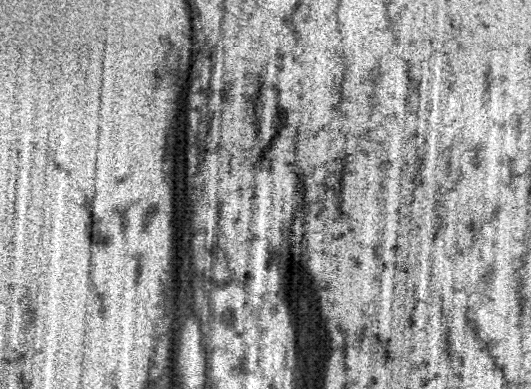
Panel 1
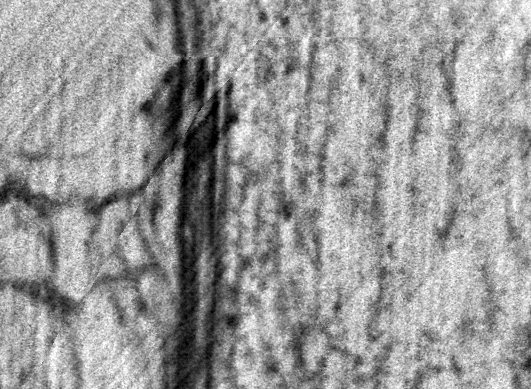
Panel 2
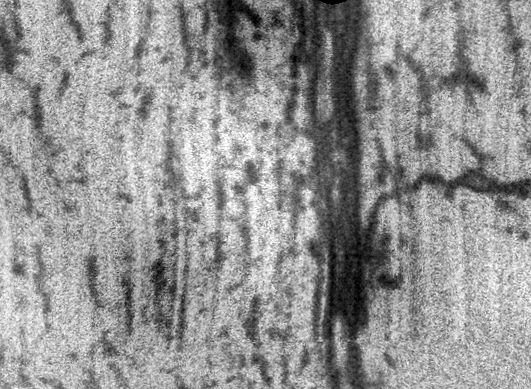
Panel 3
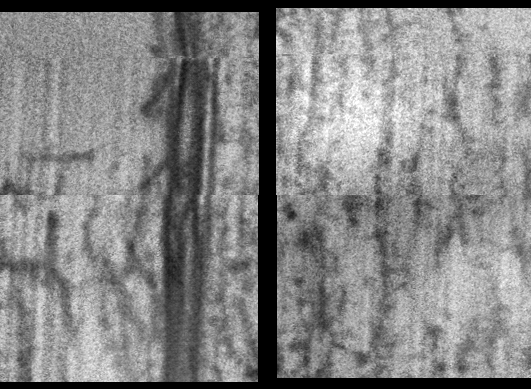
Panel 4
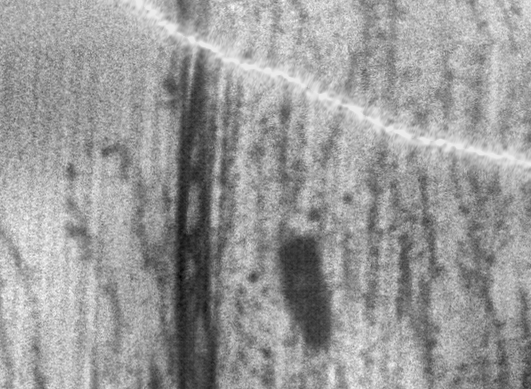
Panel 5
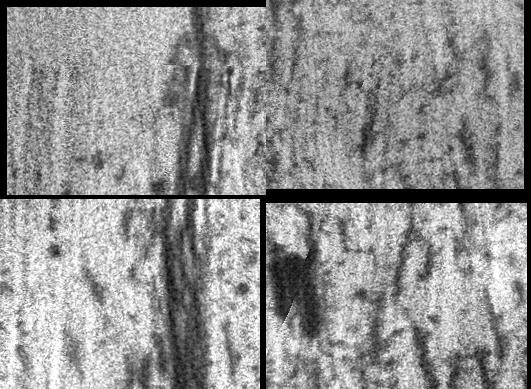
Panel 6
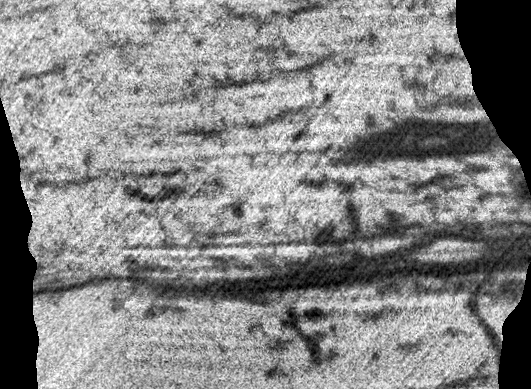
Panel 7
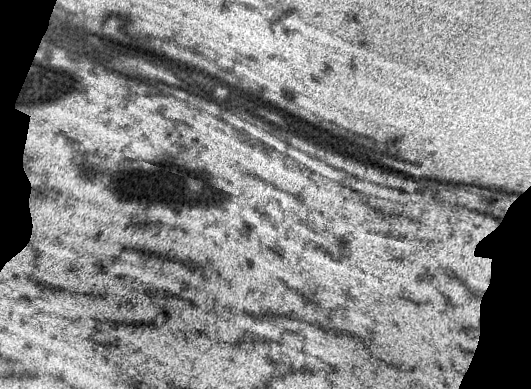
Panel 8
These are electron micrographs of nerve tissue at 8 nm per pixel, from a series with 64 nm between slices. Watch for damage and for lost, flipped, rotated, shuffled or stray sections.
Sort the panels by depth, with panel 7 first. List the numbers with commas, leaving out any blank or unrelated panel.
7, 1, 8, 5, 6, 4, 2, 3

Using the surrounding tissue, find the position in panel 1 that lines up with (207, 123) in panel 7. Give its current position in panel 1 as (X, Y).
(345, 136)

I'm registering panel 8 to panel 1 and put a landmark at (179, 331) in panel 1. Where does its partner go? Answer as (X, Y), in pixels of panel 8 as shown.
(162, 62)

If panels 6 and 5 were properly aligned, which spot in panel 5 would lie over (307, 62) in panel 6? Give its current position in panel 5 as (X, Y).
(309, 51)

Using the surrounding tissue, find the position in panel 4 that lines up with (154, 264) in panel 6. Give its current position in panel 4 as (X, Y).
(154, 242)

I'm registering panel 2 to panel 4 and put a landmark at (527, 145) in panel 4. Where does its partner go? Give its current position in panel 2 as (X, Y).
(524, 128)

